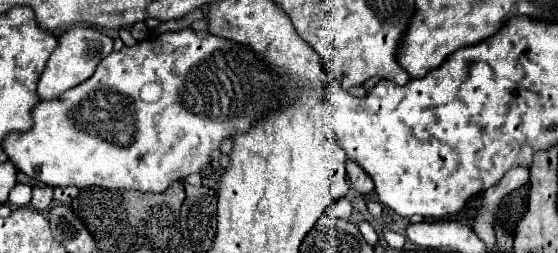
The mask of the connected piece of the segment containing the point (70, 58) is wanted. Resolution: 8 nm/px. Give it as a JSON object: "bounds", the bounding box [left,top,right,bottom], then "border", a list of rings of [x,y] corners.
{"bounds":[38,25,112,99],"border":[[[74,25],[64,29],[58,35],[58,45],[48,57],[48,63],[38,79],[38,97],[40,99],[58,99],[64,91],[84,83],[96,71],[96,65],[112,51],[112,39],[104,35],[100,29]]]}

